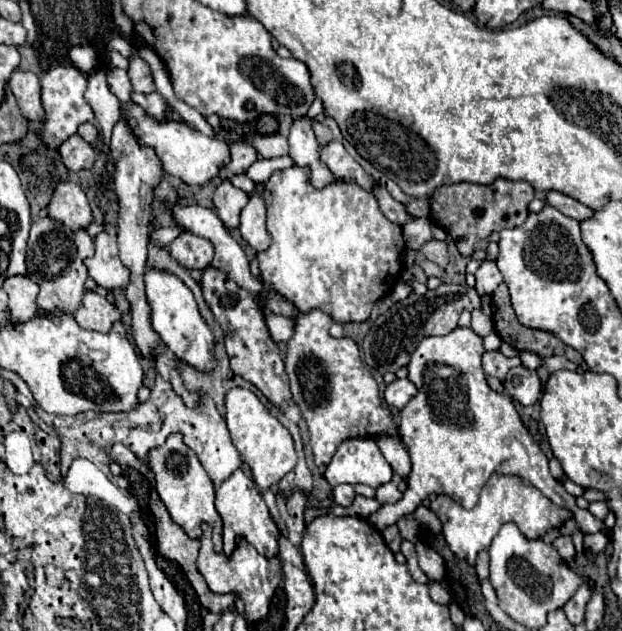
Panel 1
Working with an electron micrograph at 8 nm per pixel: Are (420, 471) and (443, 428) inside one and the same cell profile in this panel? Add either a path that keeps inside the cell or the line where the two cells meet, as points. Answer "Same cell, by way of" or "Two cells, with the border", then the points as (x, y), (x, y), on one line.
Same cell, by way of (434, 452)

